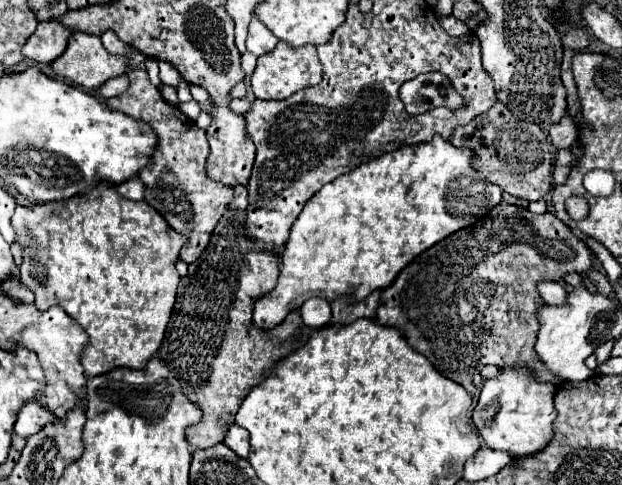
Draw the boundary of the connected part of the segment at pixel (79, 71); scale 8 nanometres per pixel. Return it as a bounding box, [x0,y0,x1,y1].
[52,32,130,90]

